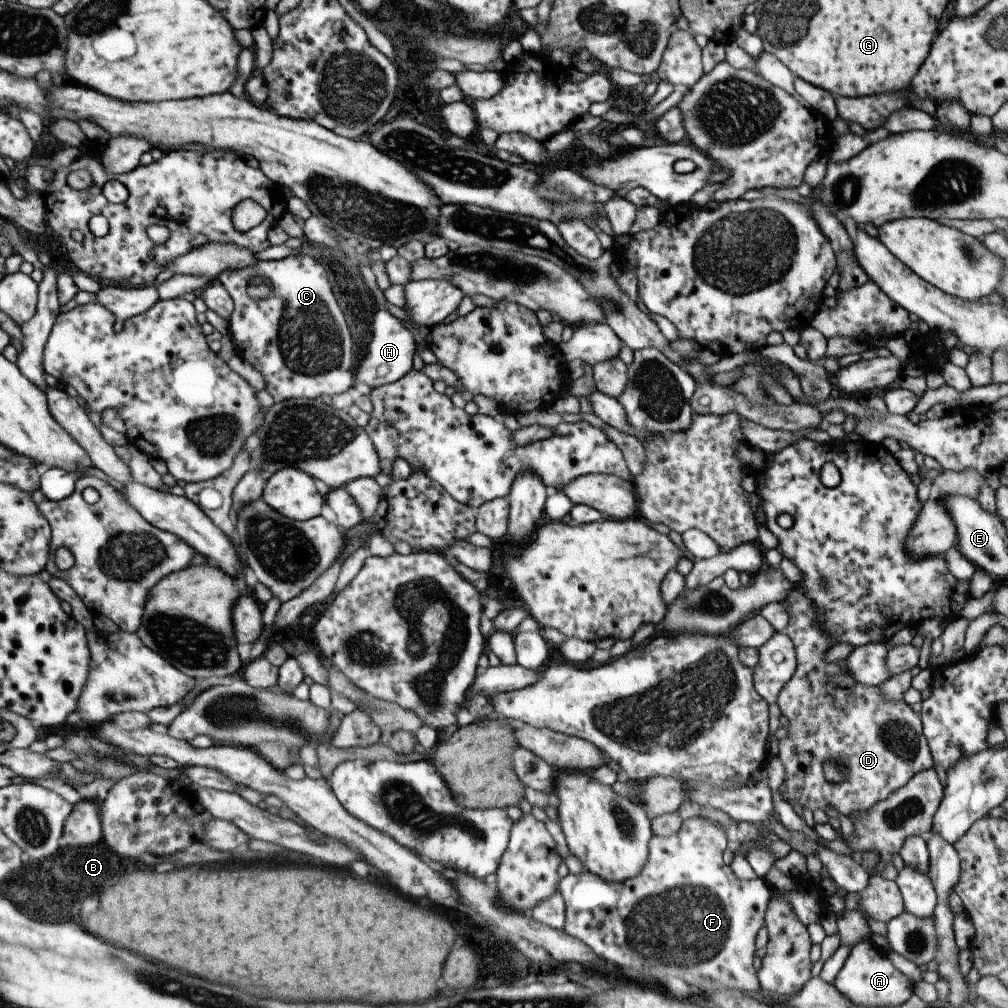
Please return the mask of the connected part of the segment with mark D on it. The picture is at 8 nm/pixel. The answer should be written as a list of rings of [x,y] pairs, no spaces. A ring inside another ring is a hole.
[[[796,585],[786,597],[786,610],[789,621],[786,634],[796,646],[797,664],[792,680],[784,686],[778,696],[778,708],[788,718],[788,736],[778,740],[777,757],[786,771],[786,778],[779,787],[780,796],[790,804],[800,804],[808,810],[836,810],[852,820],[858,820],[878,802],[886,800],[890,794],[902,788],[917,772],[932,768],[934,760],[924,733],[922,720],[906,701],[886,700],[880,690],[873,686],[858,684],[846,668],[846,662],[840,659],[834,662],[826,660],[826,652],[832,647],[832,640],[824,636],[824,630],[818,622],[818,608],[812,604],[804,588]],[[824,762],[846,764],[844,782],[832,784],[824,780]]]

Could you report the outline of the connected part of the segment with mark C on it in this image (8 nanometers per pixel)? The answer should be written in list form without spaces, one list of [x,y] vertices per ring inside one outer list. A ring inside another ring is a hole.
[[[298,253],[280,260],[260,261],[248,268],[224,270],[217,278],[230,293],[234,302],[234,312],[228,320],[229,334],[238,348],[237,356],[248,360],[265,380],[265,389],[272,395],[280,395],[282,400],[317,399],[328,394],[334,396],[346,392],[354,386],[354,354],[350,328],[344,313],[336,302],[324,266],[316,258]],[[254,276],[262,276],[272,282],[272,294],[263,300],[248,296],[248,282]]]

